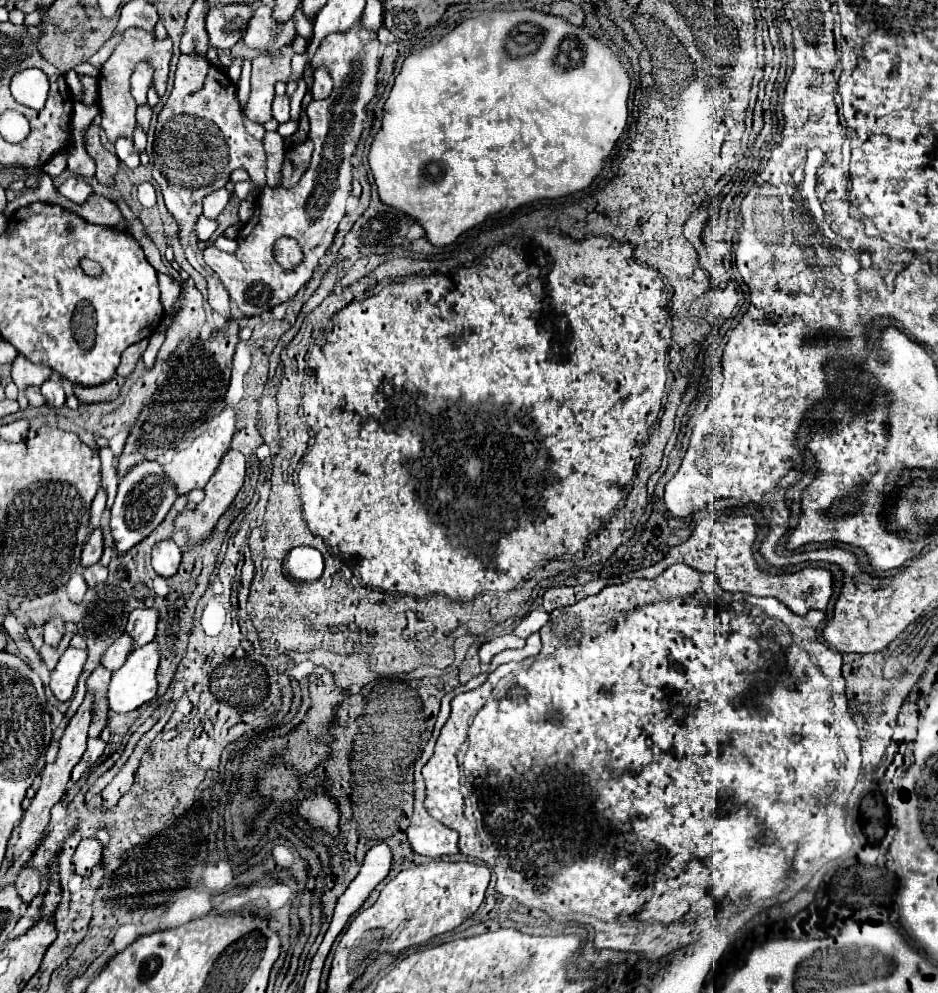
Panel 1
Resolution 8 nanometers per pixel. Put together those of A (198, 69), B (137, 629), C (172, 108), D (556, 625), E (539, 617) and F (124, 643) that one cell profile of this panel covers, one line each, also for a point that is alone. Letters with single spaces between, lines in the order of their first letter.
A C
B
D
E
F

